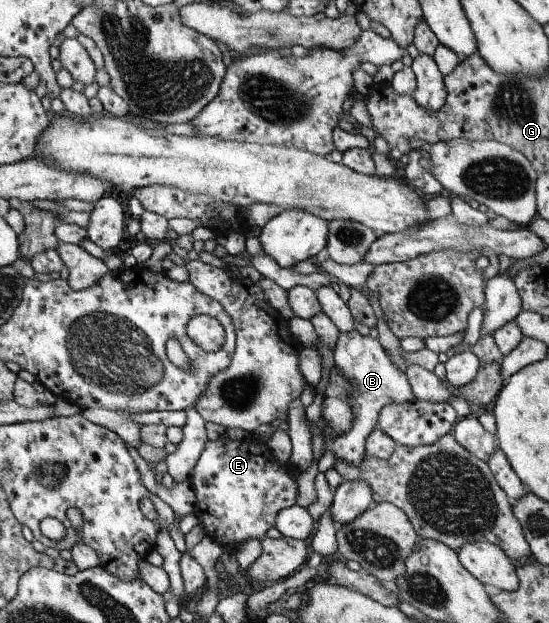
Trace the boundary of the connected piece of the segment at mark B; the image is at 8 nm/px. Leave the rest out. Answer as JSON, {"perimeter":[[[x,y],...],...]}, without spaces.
{"perimeter":[[[356,329],[339,333],[335,344],[334,367],[351,384],[349,401],[355,414],[352,428],[348,432],[332,438],[325,435],[327,450],[334,452],[335,458],[358,466],[365,452],[365,439],[373,431],[379,417],[379,410],[390,403],[403,403],[414,400],[415,396],[410,388],[407,376],[392,364],[378,339],[363,335]]]}

